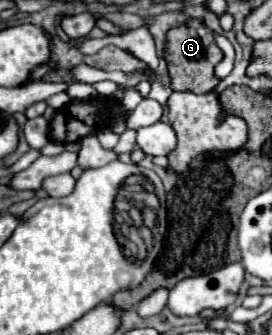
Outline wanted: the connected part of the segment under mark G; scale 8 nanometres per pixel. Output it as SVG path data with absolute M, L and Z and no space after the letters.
M189 20L185 26L173 28L167 34L167 48L165 58L169 62L171 74L171 88L173 90L189 90L195 94L207 94L217 88L215 66L223 58L223 52L215 44L215 34L209 30L201 20Z

